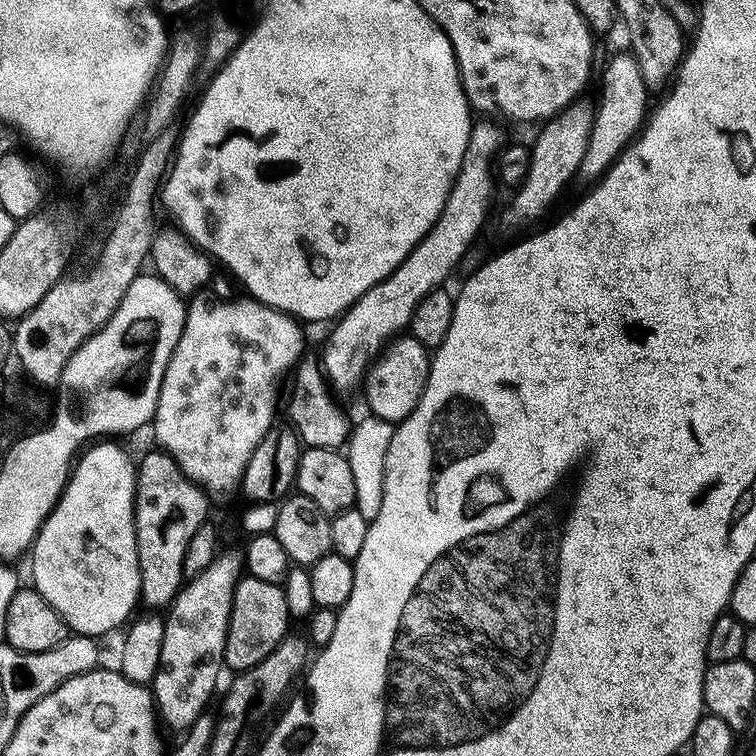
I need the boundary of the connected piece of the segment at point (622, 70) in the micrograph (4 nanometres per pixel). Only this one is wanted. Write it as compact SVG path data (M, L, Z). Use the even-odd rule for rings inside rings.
M631 54L616 56L604 68L604 81L600 84L600 104L595 105L594 130L590 134L590 146L582 162L579 179L595 182L612 168L613 162L627 150L639 136L650 114L650 93L642 78L642 70Z

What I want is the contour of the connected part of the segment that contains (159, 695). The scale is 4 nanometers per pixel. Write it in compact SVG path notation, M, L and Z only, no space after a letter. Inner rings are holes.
M221 551L202 575L185 583L170 605L164 621L162 662L150 687L156 698L159 719L163 723L165 720L179 734L191 730L209 711L208 703L220 684L220 671L226 668L224 655L234 594L245 572L246 565L239 551Z

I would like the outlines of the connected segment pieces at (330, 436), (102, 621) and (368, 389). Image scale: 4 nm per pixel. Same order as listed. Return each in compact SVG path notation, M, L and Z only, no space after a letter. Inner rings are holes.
M312 354L305 355L296 365L292 380L292 397L287 397L288 416L292 419L291 427L308 448L338 450L345 447L353 431L353 421L348 421L344 408L339 404L337 393L328 382L324 365ZM293 379L293 380L292 380Z
M62 496L40 529L30 552L31 558L36 591L54 606L75 635L101 638L115 628L123 629L133 619L136 603L139 605L142 600L136 541L136 496Z
M397 338L384 349L379 360L372 365L368 379L362 389L368 395L367 411L378 419L399 426L418 406L428 385L432 369L429 349L413 338ZM407 339L407 340L404 340Z

